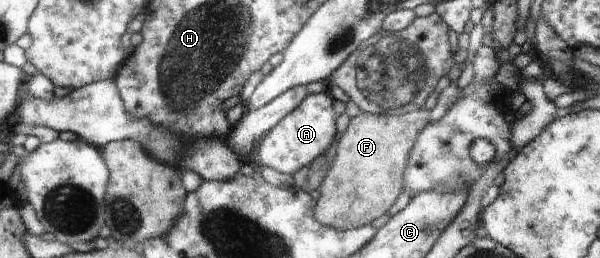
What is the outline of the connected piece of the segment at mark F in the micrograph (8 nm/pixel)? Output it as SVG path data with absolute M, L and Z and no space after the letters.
M426 107L404 115L372 115L361 112L350 118L347 129L337 141L336 156L320 185L320 197L314 217L322 225L334 229L369 226L374 219L388 212L403 192L404 169L418 133L429 123Z

